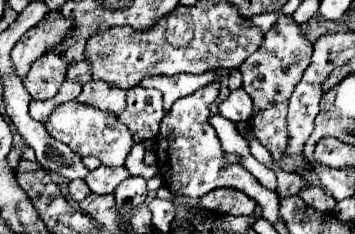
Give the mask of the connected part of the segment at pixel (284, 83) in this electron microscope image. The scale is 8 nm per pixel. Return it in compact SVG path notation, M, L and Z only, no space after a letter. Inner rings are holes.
M281 17L273 25L273 29L265 33L259 49L239 65L243 73L243 89L251 95L255 107L251 119L251 131L269 149L275 161L283 161L287 157L287 141L289 141L287 119L285 119L287 103L295 85L299 83L299 77L311 63L311 51L313 47L309 45L301 29L293 23L293 19Z

